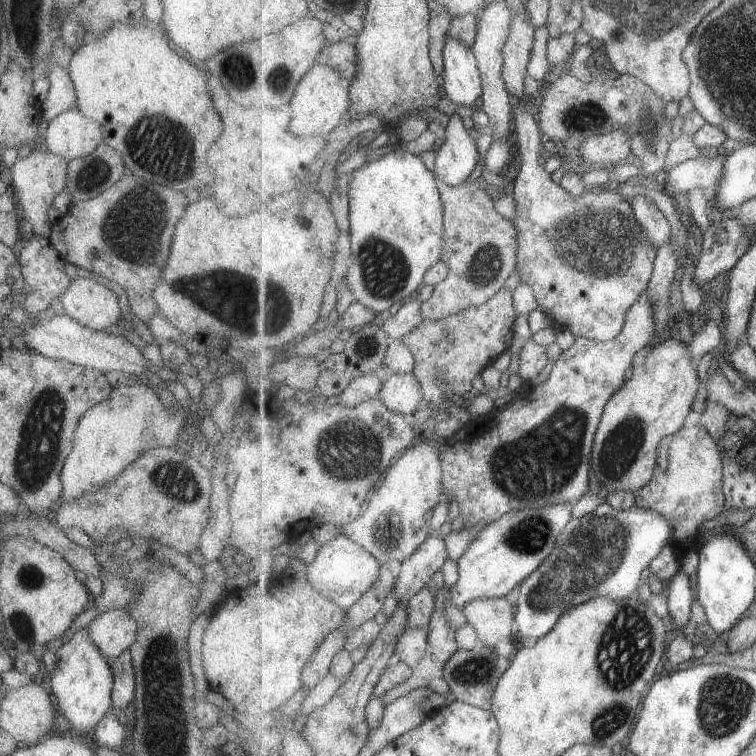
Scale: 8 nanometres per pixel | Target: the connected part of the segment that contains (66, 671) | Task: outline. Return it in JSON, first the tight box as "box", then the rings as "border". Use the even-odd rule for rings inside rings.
{"box":[43,626,113,739],"border":[[[88,626],[73,633],[67,642],[61,644],[54,652],[56,668],[53,675],[44,676],[43,683],[53,698],[58,700],[61,714],[72,725],[72,734],[75,737],[89,739],[96,724],[108,713],[110,708],[110,692],[113,684],[113,675],[109,661],[101,651],[90,641]]]}

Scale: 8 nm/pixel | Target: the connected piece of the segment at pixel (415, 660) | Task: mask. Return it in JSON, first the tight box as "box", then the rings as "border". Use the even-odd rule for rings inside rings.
{"box":[395,627,429,670],"border":[[[413,627],[405,632],[395,650],[399,660],[406,662],[416,670],[416,666],[423,660],[423,656],[429,654],[429,633],[427,627]]]}

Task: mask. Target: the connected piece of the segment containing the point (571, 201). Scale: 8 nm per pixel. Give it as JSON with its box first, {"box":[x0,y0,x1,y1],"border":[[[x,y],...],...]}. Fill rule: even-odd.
{"box":[510,97,658,342],"border":[[[510,97],[514,110],[514,128],[518,134],[518,150],[522,160],[513,193],[517,201],[512,218],[518,230],[518,264],[521,282],[533,288],[538,306],[559,328],[567,328],[577,337],[607,342],[619,336],[627,321],[629,309],[649,288],[658,250],[649,240],[644,226],[636,217],[630,201],[629,187],[624,190],[585,191],[581,196],[572,195],[560,182],[556,184],[551,173],[539,164],[539,156],[546,137],[535,122],[533,114],[523,109],[520,98]]]}

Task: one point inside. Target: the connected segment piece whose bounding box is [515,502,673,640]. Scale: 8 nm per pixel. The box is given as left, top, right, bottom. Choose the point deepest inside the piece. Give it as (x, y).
(603, 554)

